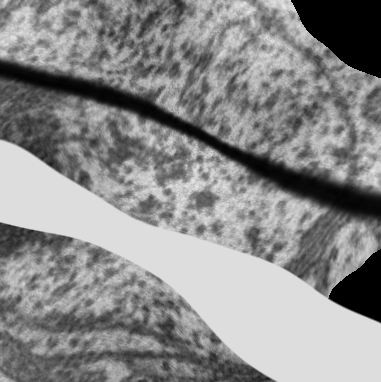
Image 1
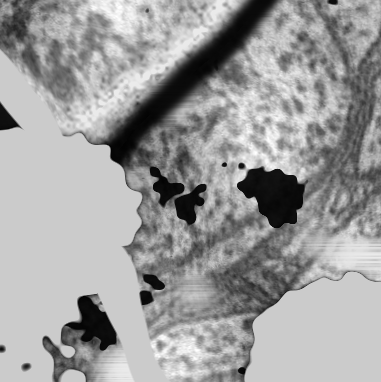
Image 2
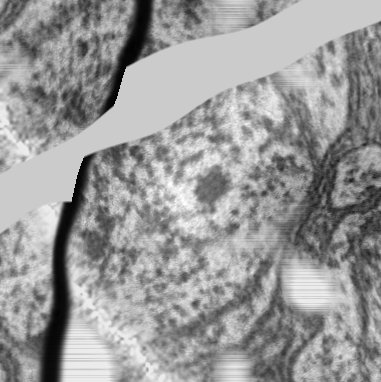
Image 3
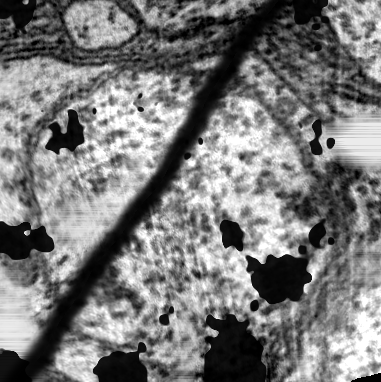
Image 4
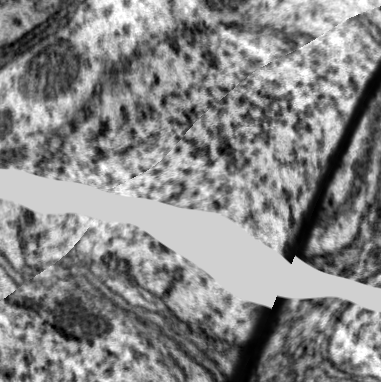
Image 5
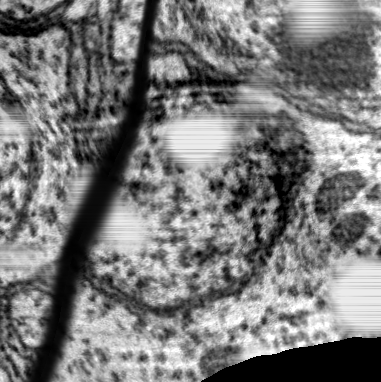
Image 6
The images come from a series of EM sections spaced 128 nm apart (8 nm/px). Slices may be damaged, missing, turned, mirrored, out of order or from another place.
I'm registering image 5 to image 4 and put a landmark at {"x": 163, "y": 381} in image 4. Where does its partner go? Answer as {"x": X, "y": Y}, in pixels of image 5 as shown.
{"x": 38, "y": 117}

